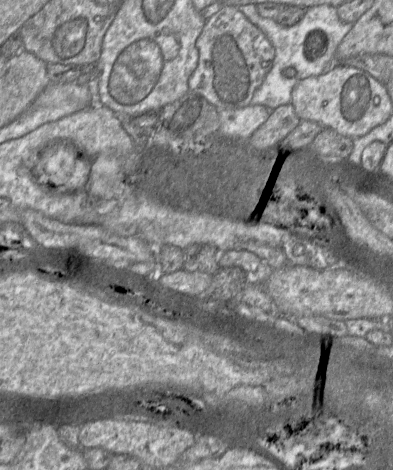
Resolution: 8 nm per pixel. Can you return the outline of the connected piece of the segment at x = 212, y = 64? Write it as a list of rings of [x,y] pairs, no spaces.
[[[222,6],[217,13],[206,20],[196,46],[199,51],[199,60],[188,80],[189,91],[203,96],[218,110],[249,106],[255,91],[271,70],[275,57],[275,49],[264,32],[251,23],[237,7]]]

